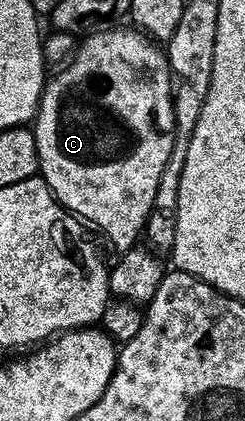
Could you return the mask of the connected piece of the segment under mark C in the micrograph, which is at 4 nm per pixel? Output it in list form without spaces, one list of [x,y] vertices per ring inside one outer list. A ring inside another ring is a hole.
[[[111,27],[100,29],[98,33],[88,33],[86,36],[82,38],[78,42],[77,48],[73,54],[73,56],[58,70],[59,73],[55,78],[48,80],[46,84],[43,86],[43,94],[41,95],[41,99],[39,100],[39,111],[35,115],[35,119],[33,122],[33,132],[35,135],[35,142],[37,143],[37,155],[39,156],[39,173],[45,179],[45,183],[51,189],[51,194],[56,197],[63,206],[63,208],[67,209],[70,213],[75,214],[76,217],[82,219],[84,222],[90,223],[92,221],[93,224],[96,225],[97,228],[100,229],[101,232],[104,233],[105,236],[108,237],[109,240],[112,241],[113,244],[119,248],[119,251],[126,251],[129,249],[136,248],[138,239],[140,240],[141,234],[144,232],[147,217],[151,214],[151,208],[153,207],[153,199],[157,195],[157,183],[161,183],[161,171],[165,171],[165,163],[169,163],[169,155],[173,151],[173,143],[175,142],[175,108],[171,106],[170,100],[164,99],[164,101],[151,101],[151,57],[147,53],[139,53],[142,51],[146,45],[149,45],[148,38],[144,36],[142,32],[139,31],[130,31],[131,33],[126,33],[125,30],[119,29],[123,27]]]

